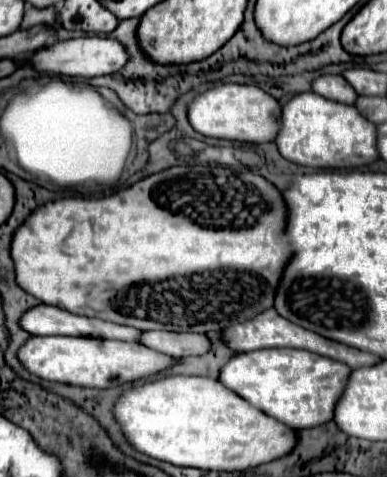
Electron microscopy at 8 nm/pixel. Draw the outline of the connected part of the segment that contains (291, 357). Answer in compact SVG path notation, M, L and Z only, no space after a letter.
M262 349L234 355L218 375L218 381L262 413L292 429L308 429L334 417L336 399L342 395L350 367L304 349Z

